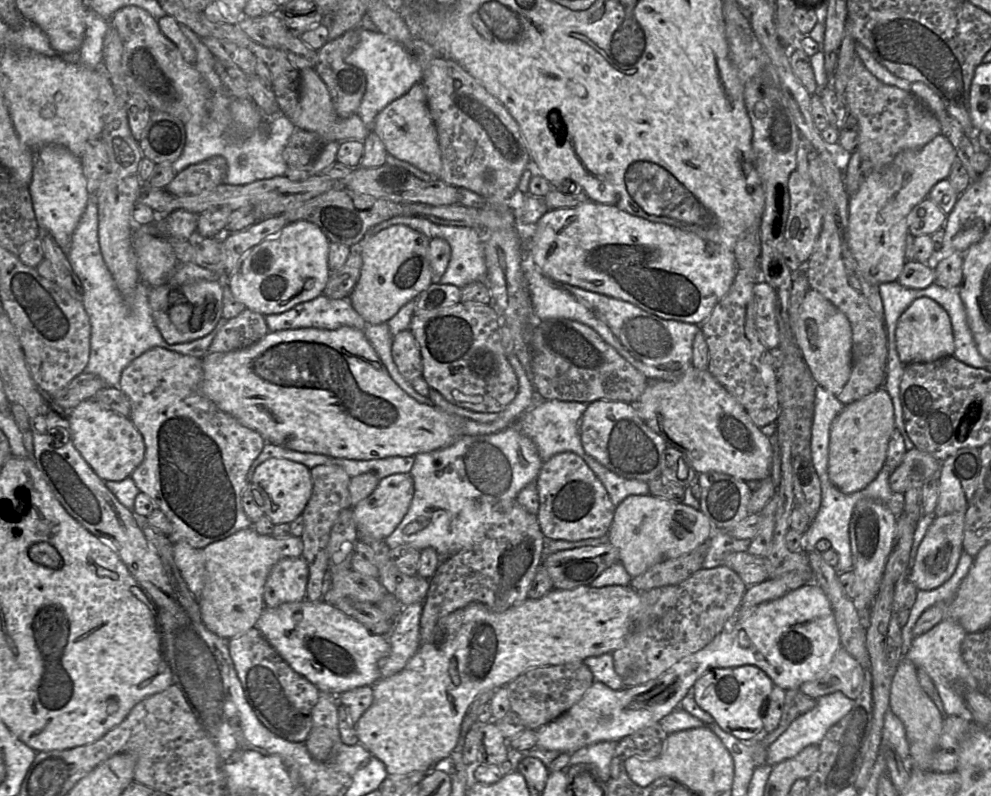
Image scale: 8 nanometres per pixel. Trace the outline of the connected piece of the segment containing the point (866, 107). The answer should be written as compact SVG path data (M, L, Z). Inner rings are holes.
M855 53L845 92L848 114L854 116L859 126L857 149L873 166L873 171L883 170L894 158L906 150L917 150L941 134L941 124L910 91L887 85L878 80Z

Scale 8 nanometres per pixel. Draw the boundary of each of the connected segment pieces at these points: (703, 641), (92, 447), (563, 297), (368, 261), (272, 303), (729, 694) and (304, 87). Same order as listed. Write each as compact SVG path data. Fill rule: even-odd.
M726 566L700 569L686 580L640 593L641 605L634 615L632 629L619 649L612 652L614 669L624 687L654 680L684 657L707 646L739 609L747 585Z
M87 399L67 413L75 448L103 481L129 477L145 455L144 440L129 417L124 417L94 399Z
M529 258L525 259L525 274L533 311L539 320L563 318L591 327L648 380L677 381L692 367L693 340L695 335L701 331L700 325L664 320L629 302L554 281L545 276Z
M402 224L389 226L368 239L361 249L359 279L348 297L354 310L366 323L387 323L404 305L433 283L430 240L423 233Z
M298 220L288 223L276 235L251 248L237 263L234 272L227 279L220 280L228 285L235 299L246 309L264 316L279 314L324 294L324 288L331 274L328 254L329 240L325 233L312 222Z
M744 665L707 671L695 682L692 693L698 706L708 712L724 731L752 744L764 734L764 717L773 687L773 681L764 671Z
M304 68L300 72L300 93L297 107L291 122L296 128L317 133L325 142L358 140L364 141L372 129L368 128L362 119L354 114L350 117L340 117L333 105L329 90L315 68Z

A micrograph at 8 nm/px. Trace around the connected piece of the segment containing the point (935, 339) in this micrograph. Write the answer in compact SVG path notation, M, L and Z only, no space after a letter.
M916 299L899 317L895 330L896 350L902 363L933 362L953 355L954 337L947 311L934 300Z

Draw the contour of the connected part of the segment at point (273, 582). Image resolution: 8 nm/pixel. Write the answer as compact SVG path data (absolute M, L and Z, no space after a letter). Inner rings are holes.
M287 557L271 569L264 586L264 605L275 608L306 599L309 567L302 557Z

